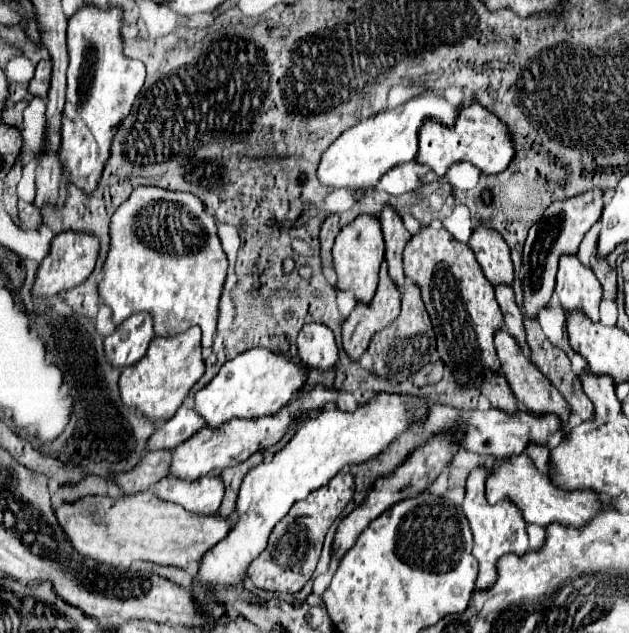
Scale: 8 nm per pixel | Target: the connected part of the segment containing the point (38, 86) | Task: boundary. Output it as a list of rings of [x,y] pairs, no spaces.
[[[41,61],[37,65],[33,81],[29,83],[29,93],[37,97],[47,97],[49,85],[51,85],[51,61]]]

